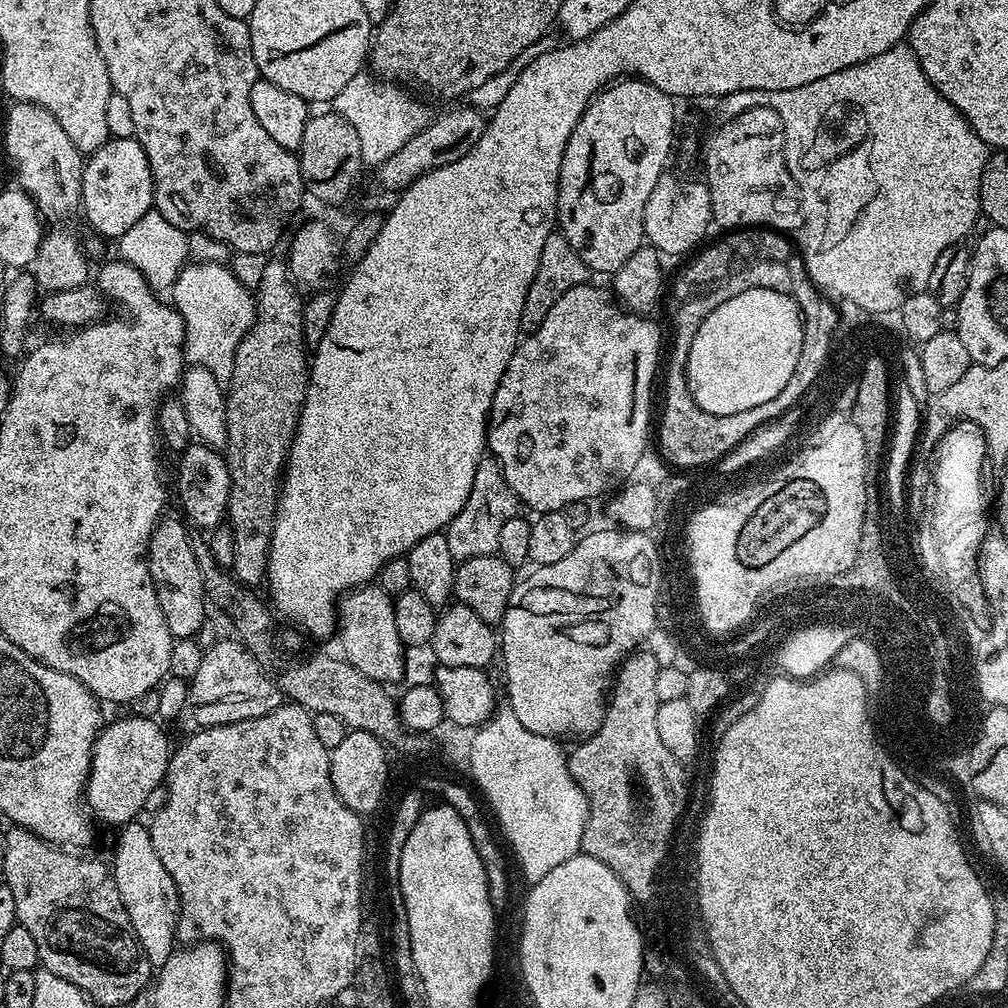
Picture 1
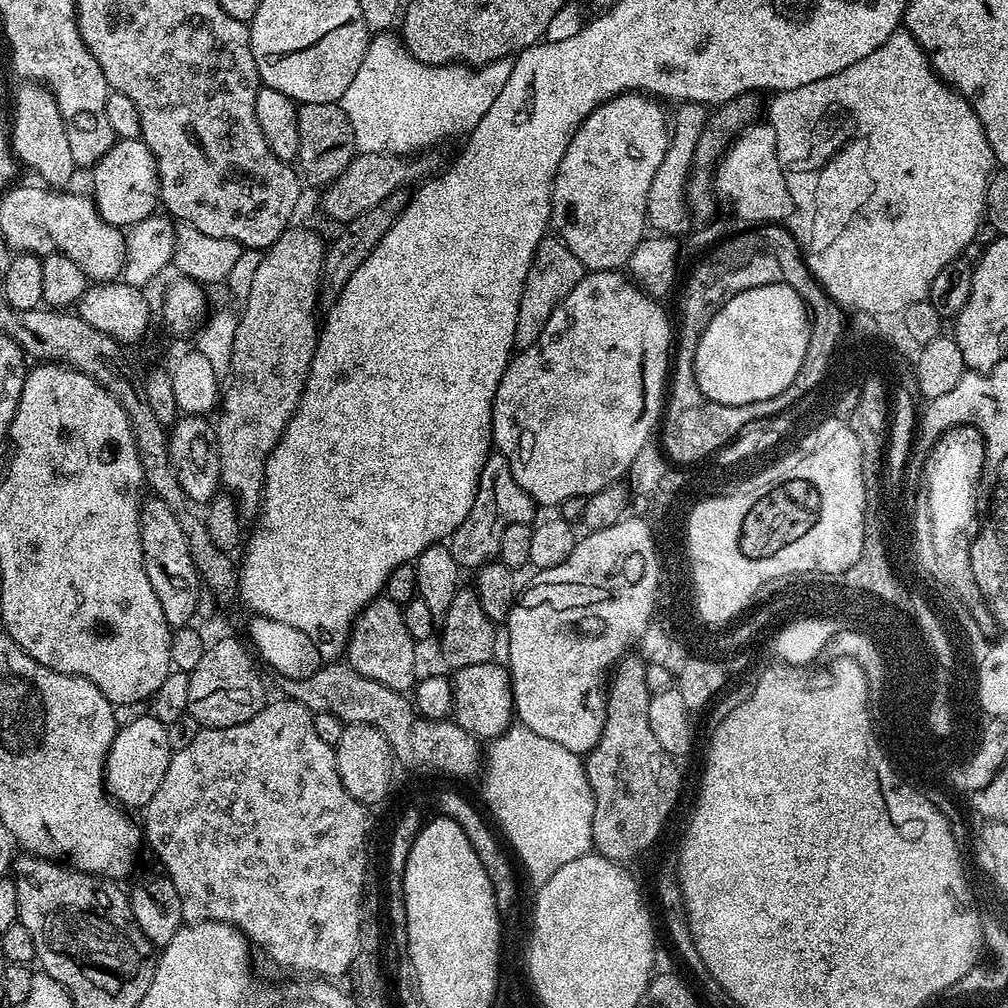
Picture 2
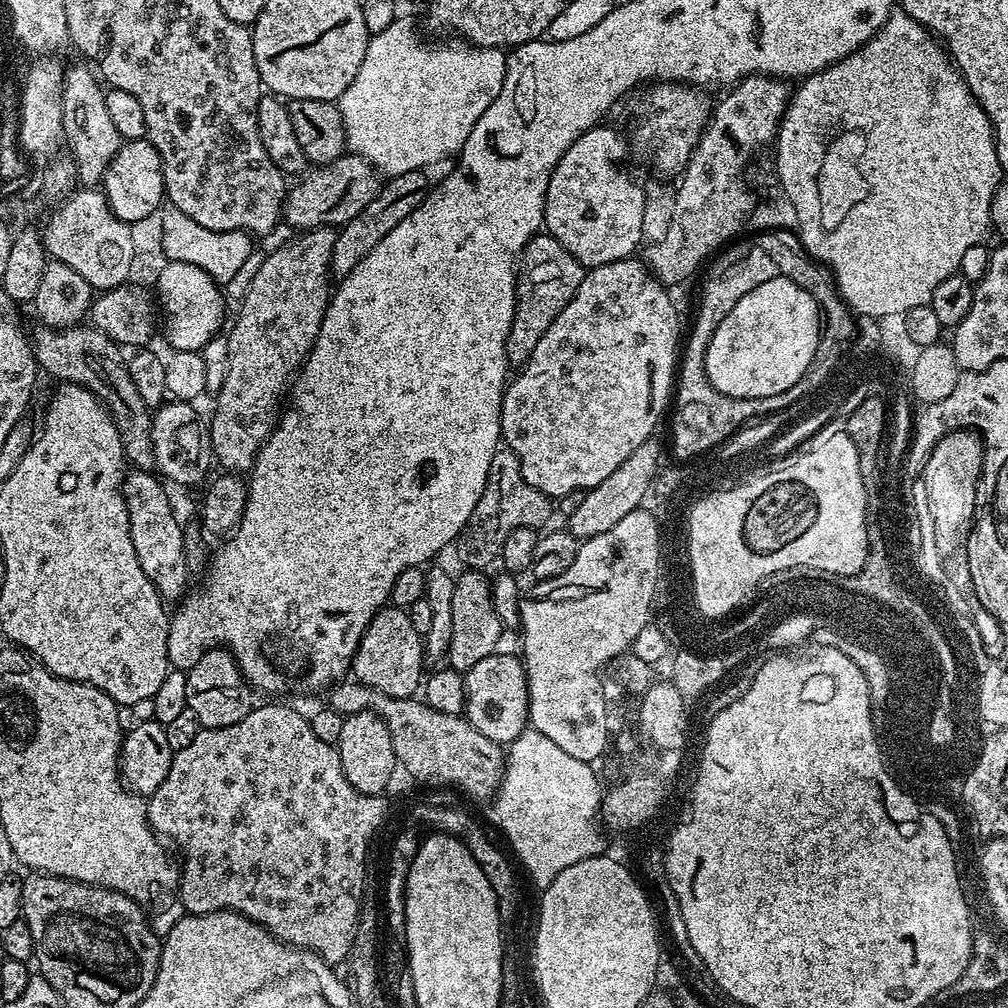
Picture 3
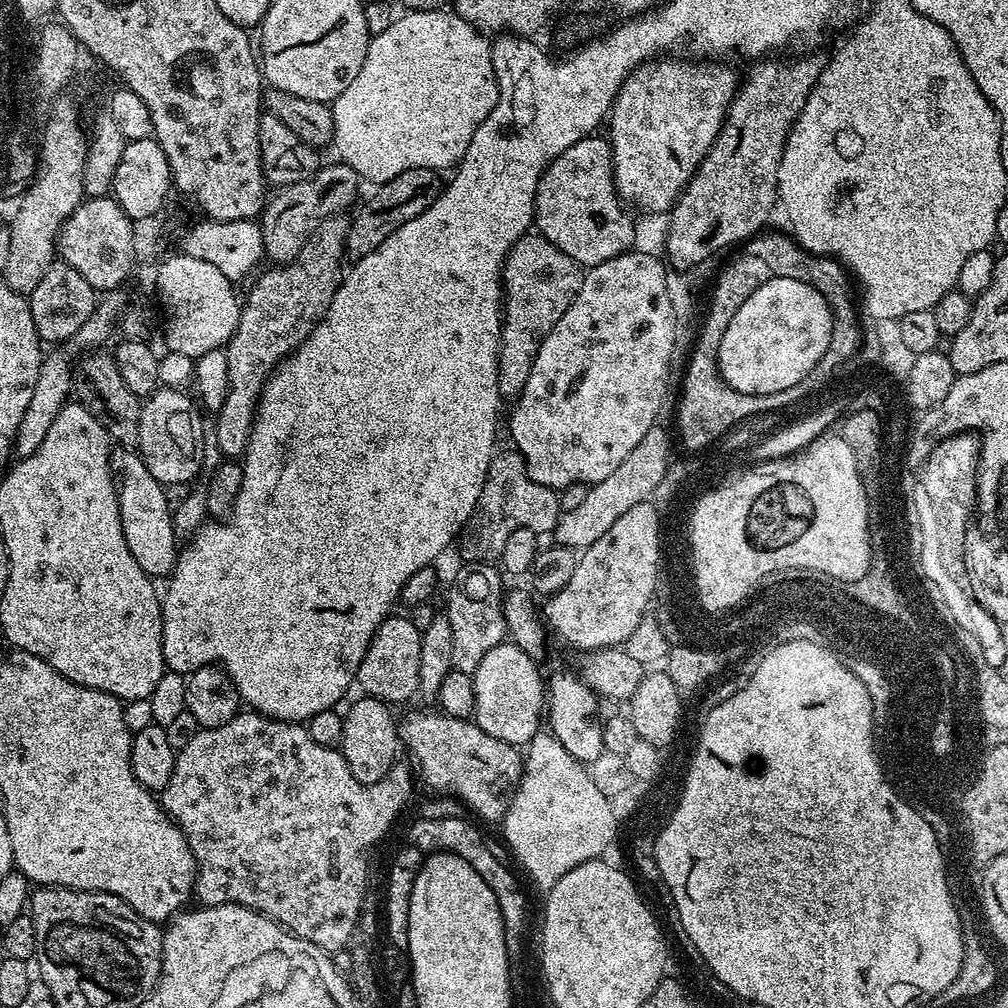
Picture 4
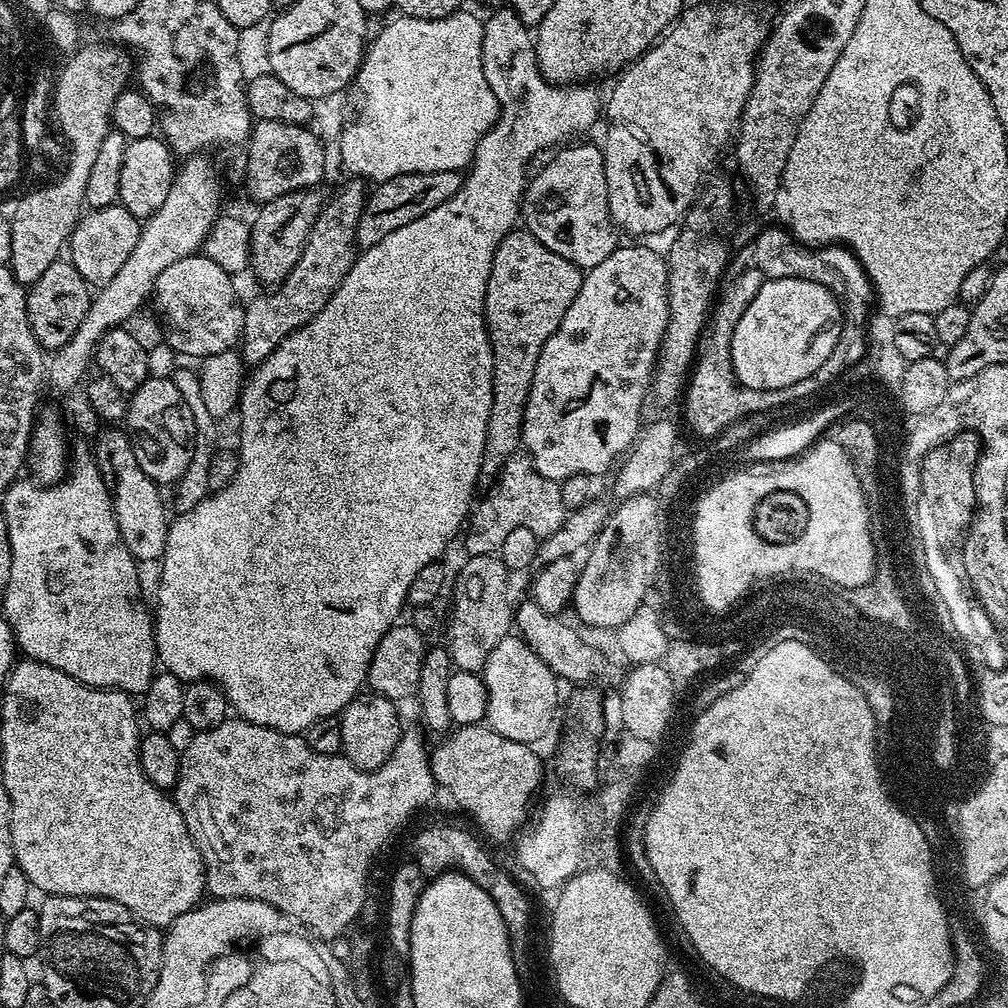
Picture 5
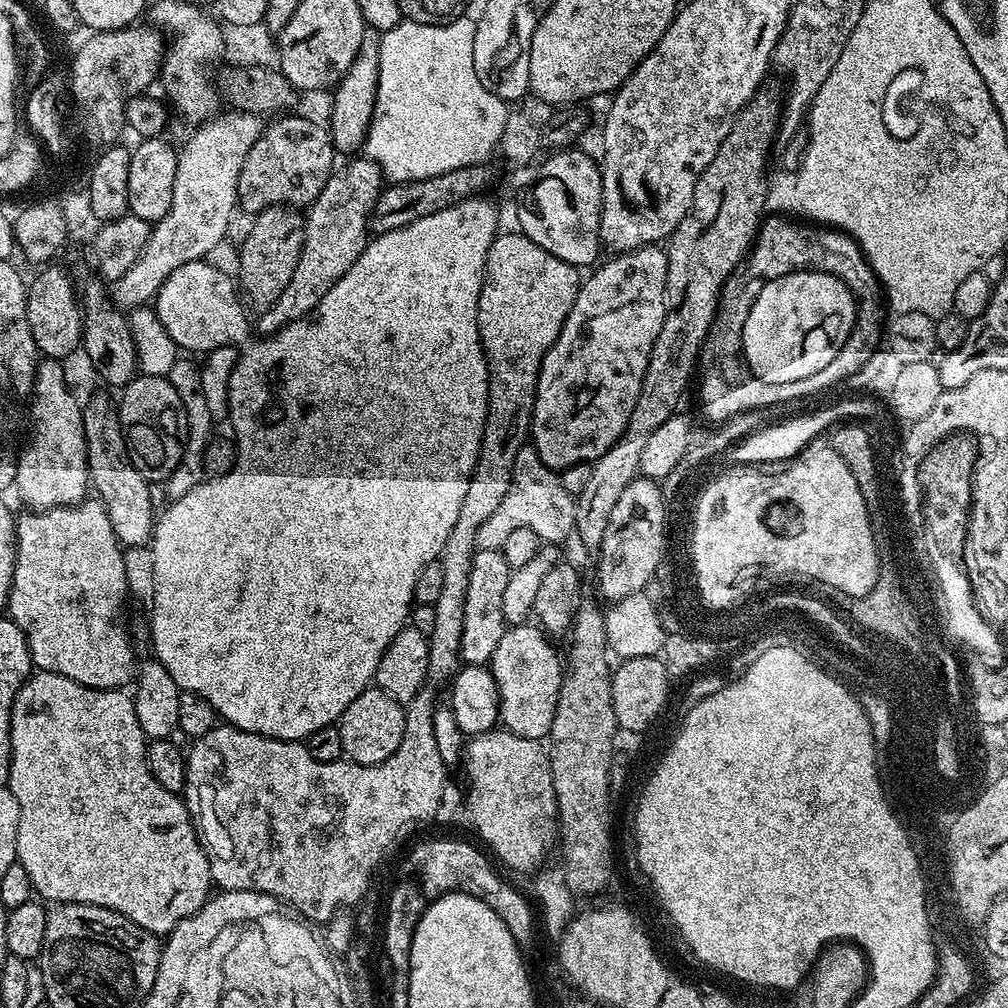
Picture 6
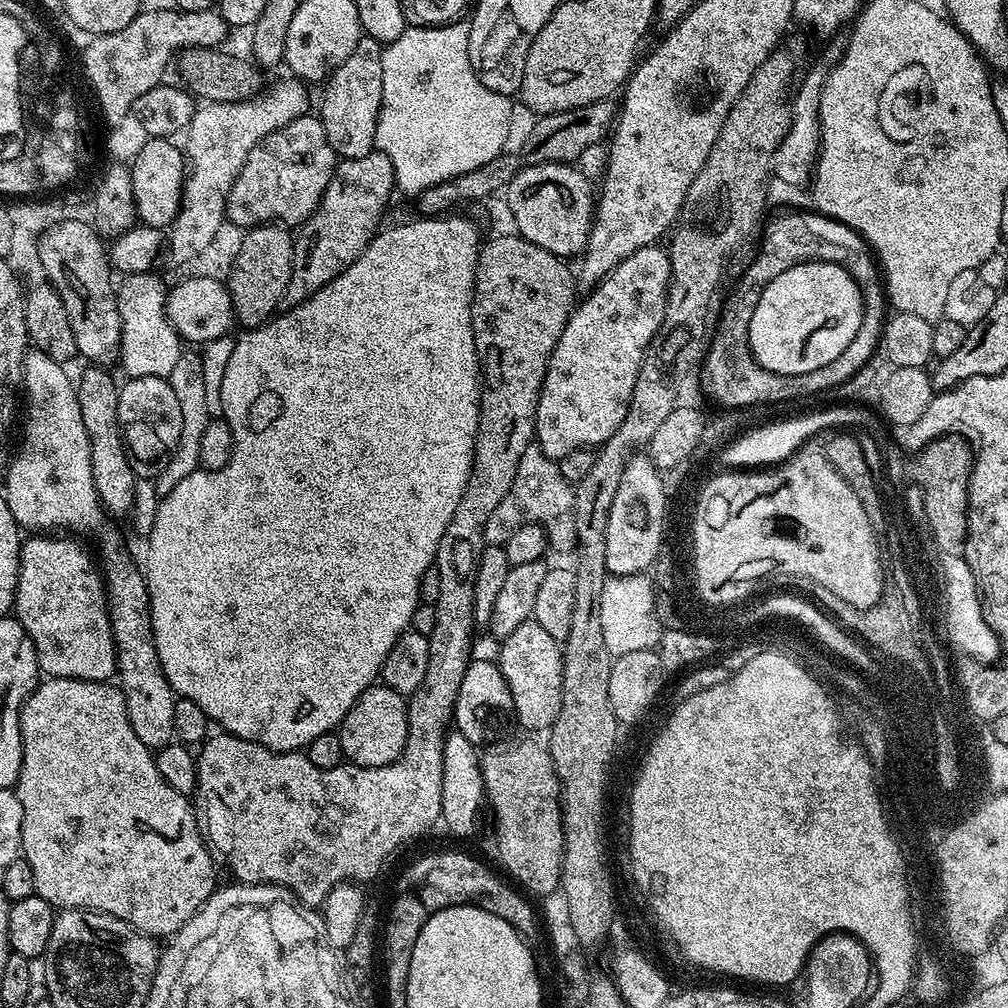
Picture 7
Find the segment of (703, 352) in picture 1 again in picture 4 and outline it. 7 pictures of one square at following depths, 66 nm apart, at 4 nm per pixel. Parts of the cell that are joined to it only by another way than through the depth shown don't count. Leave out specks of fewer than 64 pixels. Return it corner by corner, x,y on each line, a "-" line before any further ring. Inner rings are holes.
773,276
771,280
758,286
758,290
754,290
754,294
750,294
750,298
742,302
742,306
738,306
738,314
734,314
730,326
726,326
726,334
720,336
720,376
731,388
742,394
778,394
779,391
797,385
814,366
818,366
819,359
830,345
831,330
832,311
826,298
814,284

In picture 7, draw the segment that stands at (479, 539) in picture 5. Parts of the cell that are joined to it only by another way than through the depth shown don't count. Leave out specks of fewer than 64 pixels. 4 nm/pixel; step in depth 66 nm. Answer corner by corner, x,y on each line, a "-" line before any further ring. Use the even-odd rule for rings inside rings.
533,442
526,454
522,454
522,462
518,462
518,474
514,474
514,486
498,502
498,510
490,514
490,522
486,522
484,543
503,545
523,524
541,524
548,533
549,545
564,552
576,544
576,527
572,512
576,508
576,489
574,484
563,477
557,461
551,460
540,449
540,445

